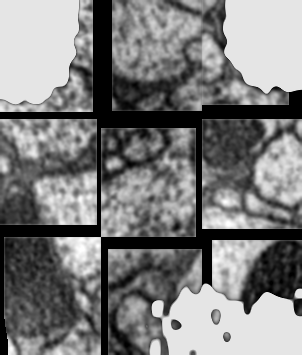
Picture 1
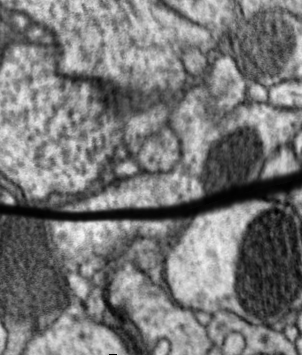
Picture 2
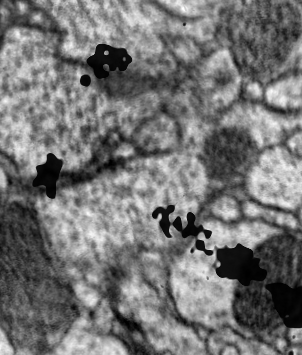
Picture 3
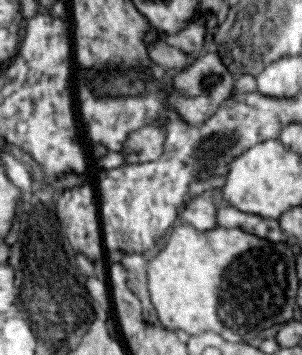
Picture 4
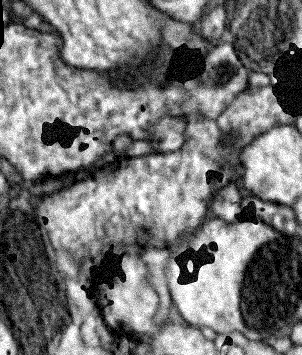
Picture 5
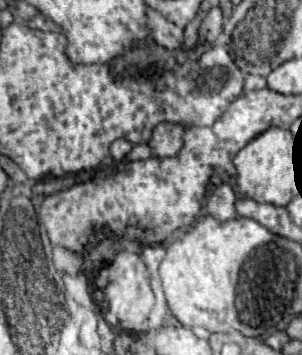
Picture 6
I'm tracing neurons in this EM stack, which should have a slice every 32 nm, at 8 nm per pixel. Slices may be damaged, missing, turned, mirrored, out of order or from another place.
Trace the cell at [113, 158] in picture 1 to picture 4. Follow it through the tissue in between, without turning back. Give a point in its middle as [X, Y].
[113, 160]

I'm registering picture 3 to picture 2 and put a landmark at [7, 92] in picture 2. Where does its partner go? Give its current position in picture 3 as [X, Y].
[8, 68]

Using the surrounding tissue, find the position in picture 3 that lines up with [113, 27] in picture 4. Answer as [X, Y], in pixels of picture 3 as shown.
[129, 25]

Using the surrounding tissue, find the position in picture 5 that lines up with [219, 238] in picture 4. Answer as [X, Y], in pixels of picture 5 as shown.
[245, 230]

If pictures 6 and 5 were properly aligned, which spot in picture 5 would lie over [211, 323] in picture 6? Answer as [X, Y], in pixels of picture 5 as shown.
[218, 324]

